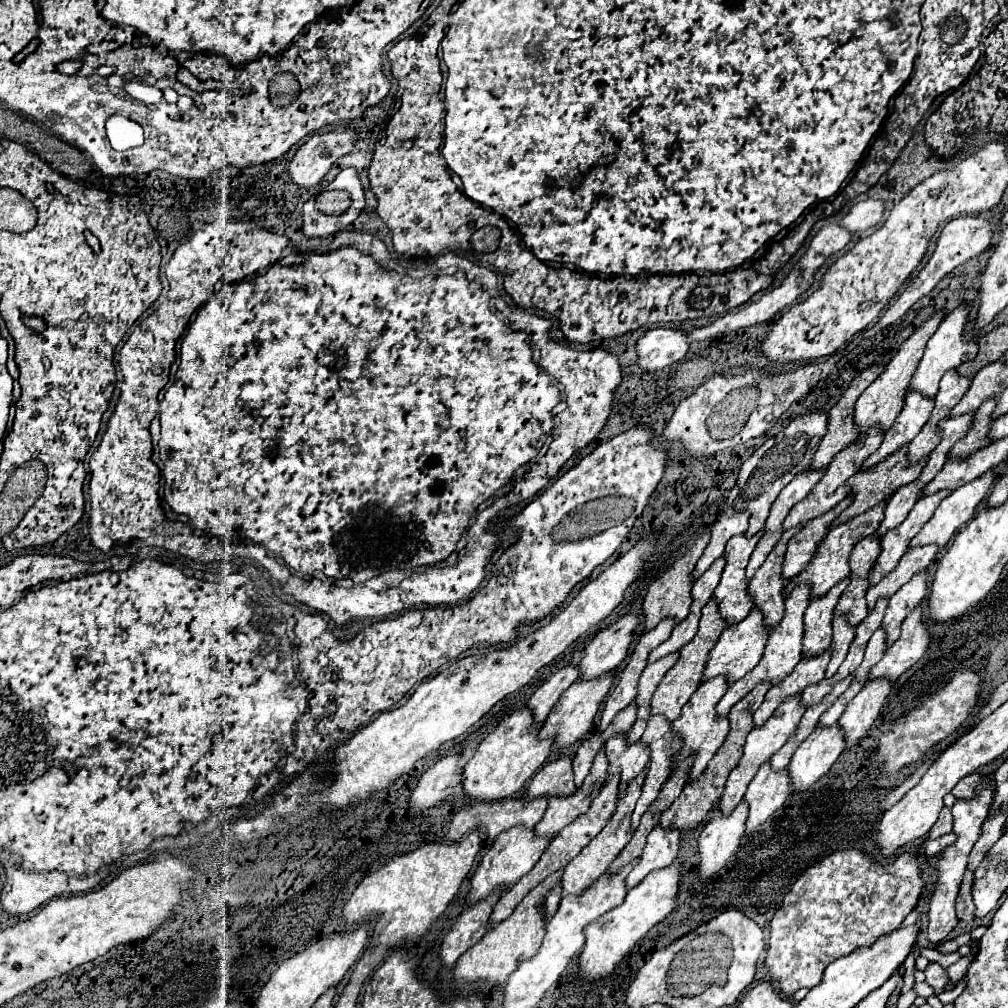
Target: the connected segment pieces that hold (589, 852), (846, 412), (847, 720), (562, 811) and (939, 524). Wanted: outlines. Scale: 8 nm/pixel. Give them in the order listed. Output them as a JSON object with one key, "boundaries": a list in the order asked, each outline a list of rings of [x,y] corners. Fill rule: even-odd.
{"boundaries":[[[[645,771],[637,777],[637,781],[633,781],[629,785],[629,791],[627,791],[627,797],[623,797],[623,801],[617,803],[617,809],[615,813],[611,815],[609,823],[605,825],[605,829],[595,837],[591,839],[591,843],[565,867],[565,873],[563,873],[563,891],[561,891],[561,897],[567,897],[567,895],[581,895],[583,891],[587,891],[605,871],[607,867],[613,863],[613,859],[617,857],[617,853],[629,843],[631,839],[631,813],[635,809],[635,803],[641,795],[641,785],[643,785],[643,777],[645,777]]],[[[883,365],[869,367],[861,371],[849,389],[843,393],[843,397],[837,401],[837,405],[827,415],[827,433],[823,435],[823,441],[819,443],[819,449],[813,457],[813,463],[809,469],[827,469],[827,465],[833,461],[837,453],[847,449],[857,439],[857,429],[853,425],[853,405],[857,397],[867,389],[869,383],[873,383],[883,371]]],[[[871,681],[865,685],[859,695],[847,705],[845,713],[839,719],[839,729],[843,731],[843,739],[847,749],[859,743],[875,723],[875,719],[883,711],[886,698],[891,693],[891,685],[887,681]]],[[[601,749],[593,761],[589,775],[585,777],[583,785],[571,797],[549,799],[549,807],[547,807],[543,819],[533,829],[535,835],[547,835],[551,839],[555,835],[559,835],[583,811],[587,811],[591,801],[599,795],[605,779],[607,779],[607,759],[605,759],[605,751]]],[[[989,471],[977,481],[971,481],[955,489],[949,497],[945,497],[941,505],[935,509],[933,517],[923,525],[917,537],[909,543],[909,549],[931,545],[931,543],[937,547],[945,547],[949,539],[975,515],[975,509],[985,499],[993,483],[993,477],[995,471]]]]}

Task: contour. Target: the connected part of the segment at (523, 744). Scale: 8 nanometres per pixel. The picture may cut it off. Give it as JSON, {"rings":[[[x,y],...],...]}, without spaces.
{"rings":[[[527,707],[503,719],[475,749],[473,759],[463,769],[463,789],[477,801],[501,801],[519,793],[525,783],[543,767],[551,753],[551,741],[537,739],[539,725],[533,723]]]}

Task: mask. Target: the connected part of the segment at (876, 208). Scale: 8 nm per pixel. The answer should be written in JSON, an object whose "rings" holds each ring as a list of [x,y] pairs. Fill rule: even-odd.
{"rings":[[[865,199],[855,203],[847,215],[839,219],[839,225],[845,227],[849,233],[865,233],[873,229],[883,217],[883,201]]]}

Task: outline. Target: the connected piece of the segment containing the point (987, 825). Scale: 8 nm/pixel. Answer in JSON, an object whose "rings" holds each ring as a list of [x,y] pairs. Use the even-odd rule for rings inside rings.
{"rings":[[[995,813],[993,817],[985,819],[983,823],[983,831],[981,837],[977,839],[977,843],[973,845],[971,853],[969,853],[969,871],[975,871],[977,865],[983,861],[985,853],[999,841],[999,837],[1003,835],[1003,817],[1007,817],[1007,813]]]}

